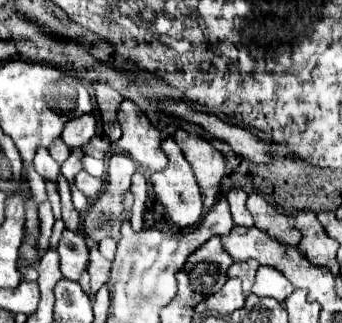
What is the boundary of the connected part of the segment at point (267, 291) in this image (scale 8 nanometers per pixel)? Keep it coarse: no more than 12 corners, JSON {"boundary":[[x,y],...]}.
{"boundary":[[259,267],[251,291],[285,301],[295,287],[279,271]]}

